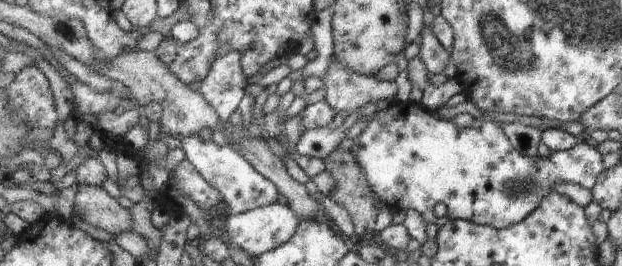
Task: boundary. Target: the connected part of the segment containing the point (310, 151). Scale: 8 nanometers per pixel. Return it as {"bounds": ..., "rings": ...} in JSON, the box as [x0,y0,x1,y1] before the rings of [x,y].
{"bounds":[297,124,347,159],"rings":[[[342,124],[336,128],[330,126],[310,128],[308,132],[302,133],[297,144],[297,151],[310,158],[326,159],[326,156],[330,156],[338,148],[340,142],[346,139],[347,130]]]}

